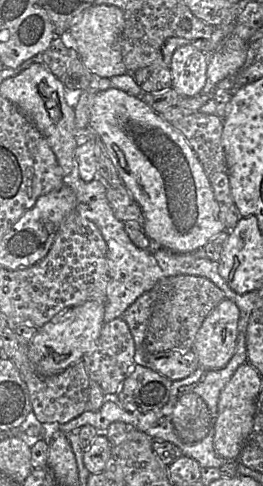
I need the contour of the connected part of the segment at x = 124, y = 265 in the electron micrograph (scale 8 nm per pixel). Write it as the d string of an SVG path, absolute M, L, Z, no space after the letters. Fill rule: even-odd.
M75 158L71 173L63 176L63 184L69 186L75 193L75 210L84 218L92 221L105 240L109 280L104 302L104 322L120 318L139 296L150 291L164 277L163 272L152 252L138 248L128 237L124 230L124 222L115 217L109 204L105 184L97 177L90 182L85 182L79 177Z

